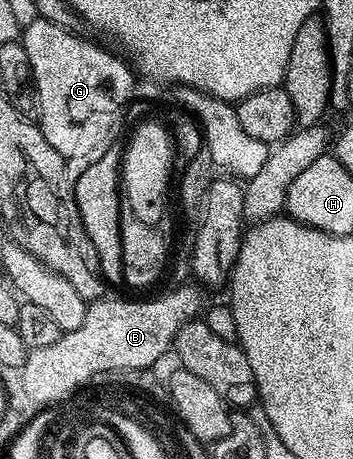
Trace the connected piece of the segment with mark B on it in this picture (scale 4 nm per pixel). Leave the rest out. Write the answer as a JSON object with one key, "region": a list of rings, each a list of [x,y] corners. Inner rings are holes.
{"region":[[[185,285],[173,289],[151,301],[129,301],[127,299],[98,299],[89,305],[87,319],[83,327],[67,332],[52,345],[32,349],[27,363],[21,369],[23,386],[31,399],[52,399],[54,404],[64,402],[82,384],[91,379],[91,367],[79,361],[79,353],[117,353],[117,365],[132,365],[139,371],[141,363],[160,362],[163,353],[172,348],[177,333],[187,322],[194,320],[202,310],[201,293],[198,287]],[[63,369],[67,371],[70,381],[63,380]]]}

